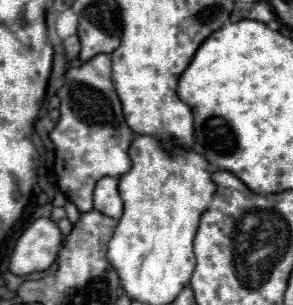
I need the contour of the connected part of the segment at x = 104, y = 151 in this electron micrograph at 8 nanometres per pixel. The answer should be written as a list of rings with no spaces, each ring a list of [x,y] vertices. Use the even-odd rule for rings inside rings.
[[[97,54],[79,68],[69,68],[57,96],[61,100],[61,118],[51,132],[55,144],[57,186],[79,212],[89,212],[93,210],[93,188],[97,180],[105,176],[119,178],[131,168],[127,150],[133,140],[133,130],[123,118],[121,100],[111,82],[109,56]]]

